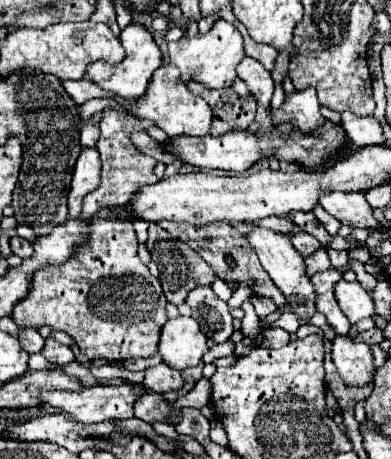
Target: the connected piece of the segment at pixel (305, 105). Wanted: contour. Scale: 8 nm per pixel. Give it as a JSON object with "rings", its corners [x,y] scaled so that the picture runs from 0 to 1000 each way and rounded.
{"rings":[[[783,192],[777,200],[752,200],[726,218],[721,235],[691,244],[691,253],[701,270],[742,261],[777,292],[808,288],[834,266],[834,257],[818,248],[818,222],[803,192]]]}

